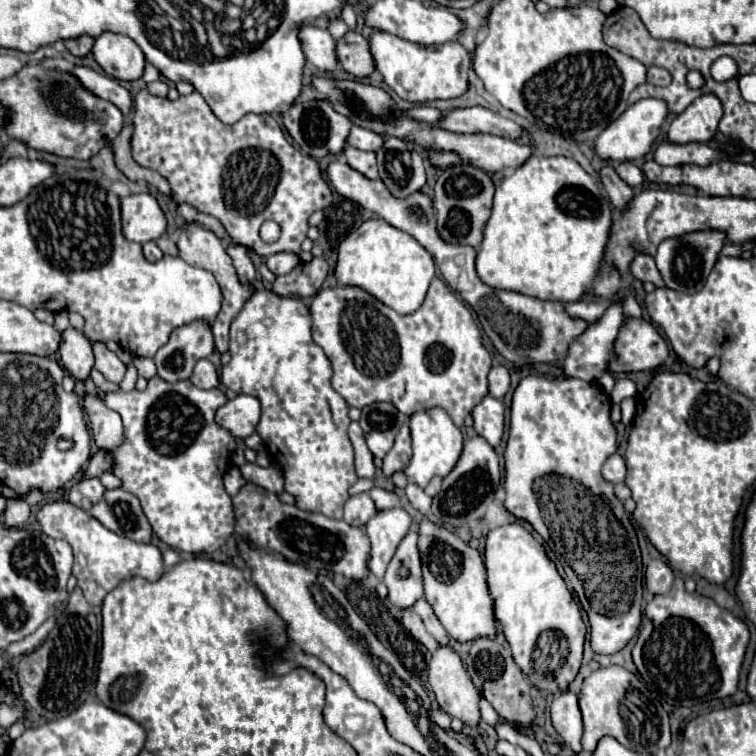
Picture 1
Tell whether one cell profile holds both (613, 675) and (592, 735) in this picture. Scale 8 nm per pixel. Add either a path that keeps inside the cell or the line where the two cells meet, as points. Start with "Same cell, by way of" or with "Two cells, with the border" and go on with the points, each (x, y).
Same cell, by way of (598, 720)

